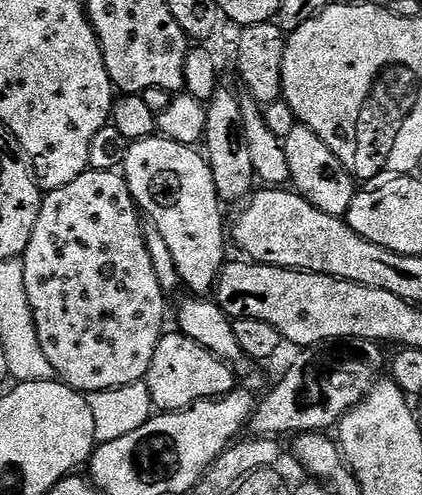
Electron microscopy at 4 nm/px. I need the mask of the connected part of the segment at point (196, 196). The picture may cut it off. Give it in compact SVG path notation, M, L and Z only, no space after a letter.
M150 136L139 138L129 143L129 151L123 167L125 183L144 217L159 228L166 242L171 257L175 260L175 268L181 277L181 286L190 295L205 296L216 287L217 279L226 265L225 242L227 246L227 222L221 215L223 203L221 195L215 188L215 176L211 176L209 159L200 149L184 146L170 138Z

